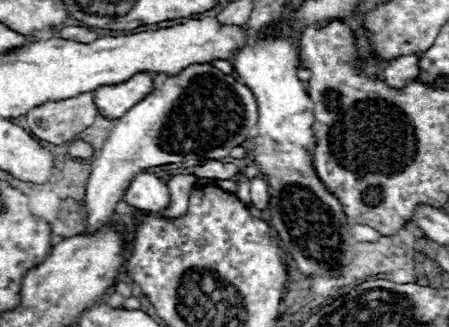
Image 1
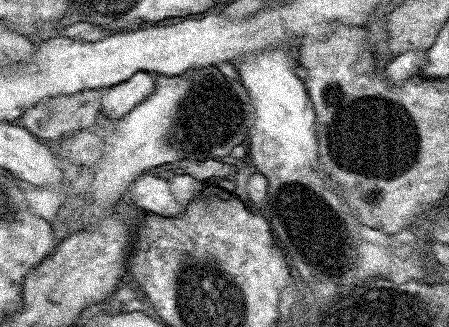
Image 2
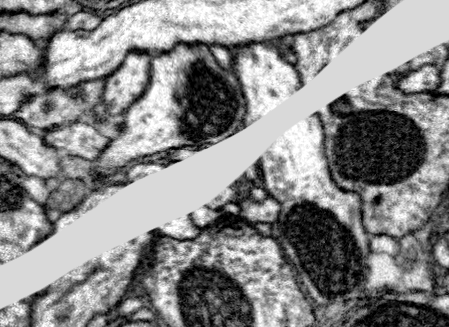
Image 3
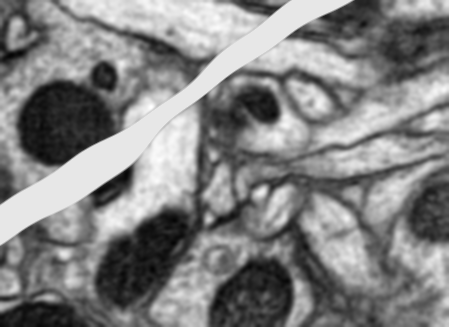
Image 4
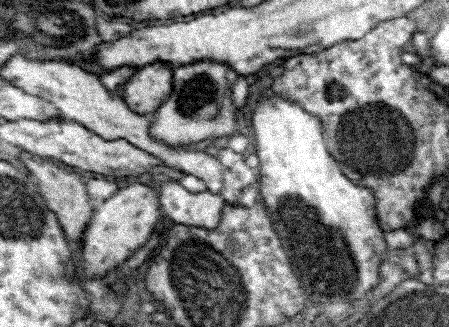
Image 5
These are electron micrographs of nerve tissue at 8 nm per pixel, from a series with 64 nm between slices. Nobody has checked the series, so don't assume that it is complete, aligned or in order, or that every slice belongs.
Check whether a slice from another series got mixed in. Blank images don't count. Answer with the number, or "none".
none

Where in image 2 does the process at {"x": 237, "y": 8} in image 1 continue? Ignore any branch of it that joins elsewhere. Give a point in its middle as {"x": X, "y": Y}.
{"x": 251, "y": 3}

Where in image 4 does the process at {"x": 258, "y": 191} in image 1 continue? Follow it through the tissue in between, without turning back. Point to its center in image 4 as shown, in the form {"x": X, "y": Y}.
{"x": 218, "y": 193}

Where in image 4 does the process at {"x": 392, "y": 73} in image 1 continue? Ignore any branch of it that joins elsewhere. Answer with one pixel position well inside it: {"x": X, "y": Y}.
{"x": 13, "y": 40}

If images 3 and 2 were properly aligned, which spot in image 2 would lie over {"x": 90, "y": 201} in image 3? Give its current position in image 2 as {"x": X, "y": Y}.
{"x": 100, "y": 220}

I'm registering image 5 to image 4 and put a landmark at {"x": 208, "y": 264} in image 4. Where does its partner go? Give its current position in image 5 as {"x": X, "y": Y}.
{"x": 249, "y": 248}

